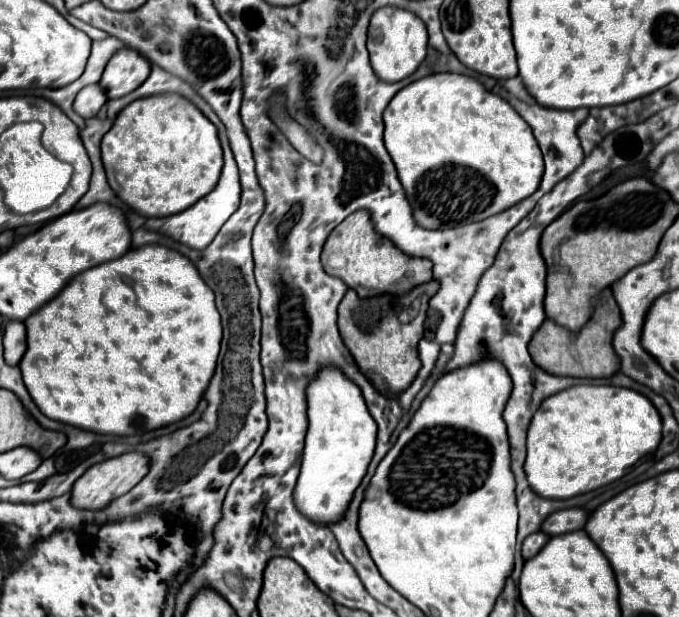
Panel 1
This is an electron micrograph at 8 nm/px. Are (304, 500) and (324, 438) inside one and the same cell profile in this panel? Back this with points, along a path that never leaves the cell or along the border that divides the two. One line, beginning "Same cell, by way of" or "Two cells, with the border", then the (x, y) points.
Same cell, by way of (320, 468)

